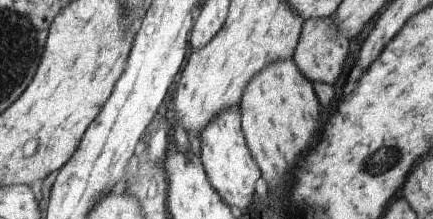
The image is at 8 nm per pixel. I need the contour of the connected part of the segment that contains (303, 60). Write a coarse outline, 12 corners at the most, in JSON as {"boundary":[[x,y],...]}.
{"boundary":[[331,17],[303,22],[292,59],[333,86],[350,39]]}

